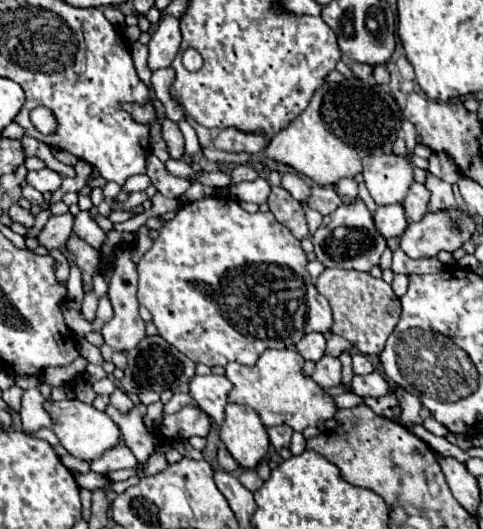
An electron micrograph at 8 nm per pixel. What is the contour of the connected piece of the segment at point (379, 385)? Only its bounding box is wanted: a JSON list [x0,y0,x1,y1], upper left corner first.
[351,372,389,398]

